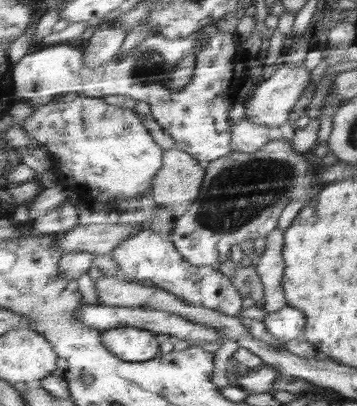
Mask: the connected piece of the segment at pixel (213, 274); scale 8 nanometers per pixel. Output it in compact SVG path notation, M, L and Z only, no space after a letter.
M150 228L142 229L134 237L130 237L128 241L120 243L111 255L119 264L120 274L128 277L131 281L140 282L150 279L156 286L178 295L180 299L184 299L188 303L202 305L202 307L220 311L230 317L239 316L240 311L244 309L242 305L244 305L245 297L232 281L232 277L228 277L216 267L197 266L190 263L180 253L172 238L165 234L151 231Z

